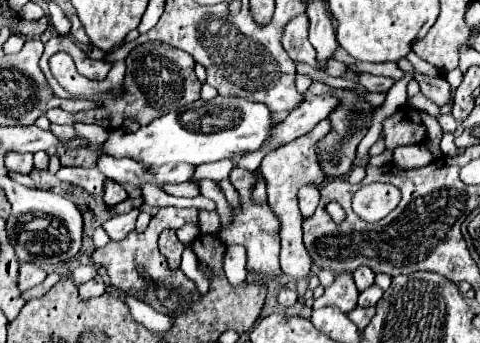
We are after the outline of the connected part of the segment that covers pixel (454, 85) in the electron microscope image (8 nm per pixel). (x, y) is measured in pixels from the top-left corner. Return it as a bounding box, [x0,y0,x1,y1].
[443,68,463,98]

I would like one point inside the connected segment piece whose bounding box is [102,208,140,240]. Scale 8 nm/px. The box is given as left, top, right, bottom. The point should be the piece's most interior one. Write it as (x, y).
(117, 227)

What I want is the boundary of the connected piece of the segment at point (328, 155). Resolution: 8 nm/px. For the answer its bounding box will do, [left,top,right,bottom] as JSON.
[308,84,376,176]

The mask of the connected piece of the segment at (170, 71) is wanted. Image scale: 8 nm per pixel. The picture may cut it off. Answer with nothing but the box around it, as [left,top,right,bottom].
[46,42,202,130]

